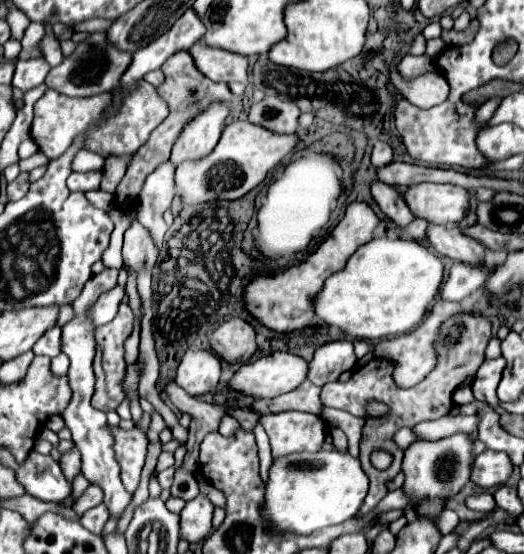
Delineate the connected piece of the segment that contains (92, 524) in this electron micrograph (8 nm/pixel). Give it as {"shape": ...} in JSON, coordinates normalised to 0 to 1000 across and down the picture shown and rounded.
{"shape":[[[189,910],[189,913],[174,917],[174,921],[166,921],[166,924],[151,935],[151,942],[155,942],[166,957],[174,957],[177,964],[193,964],[193,957],[197,957],[197,949],[200,949],[204,939],[208,939],[208,921],[204,921],[200,910]]]}

